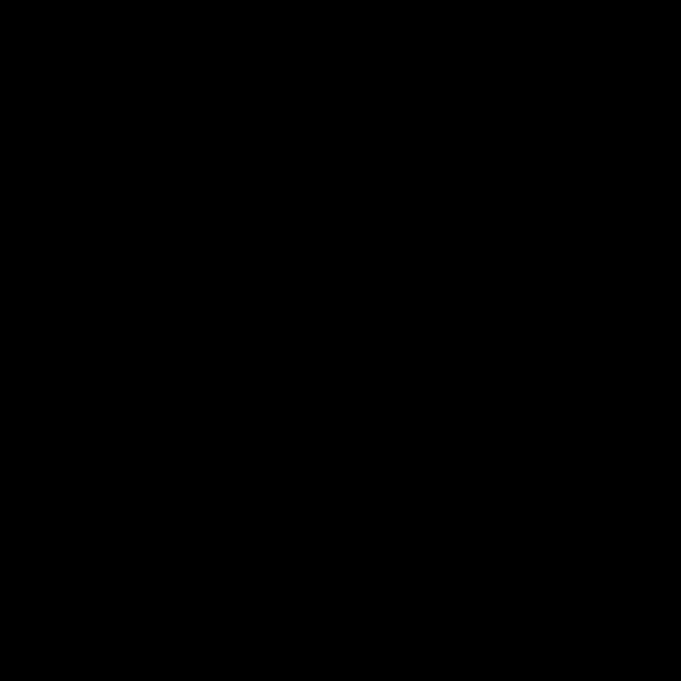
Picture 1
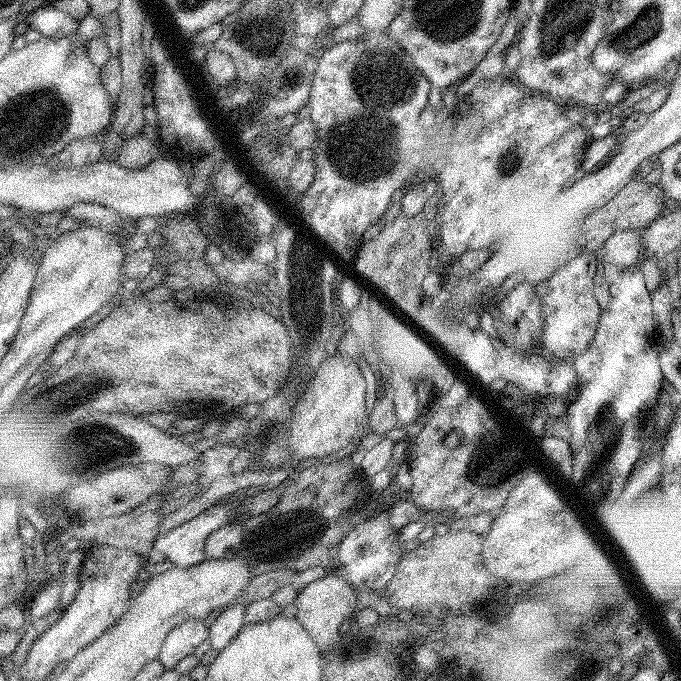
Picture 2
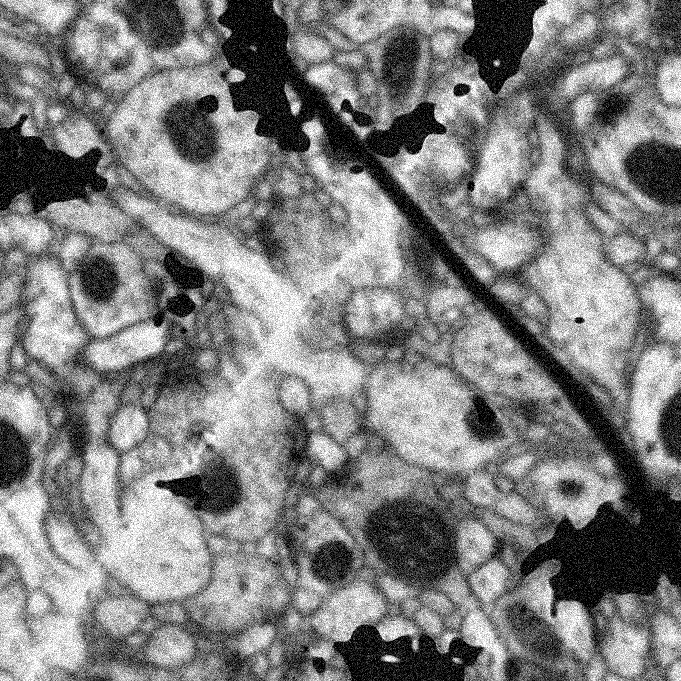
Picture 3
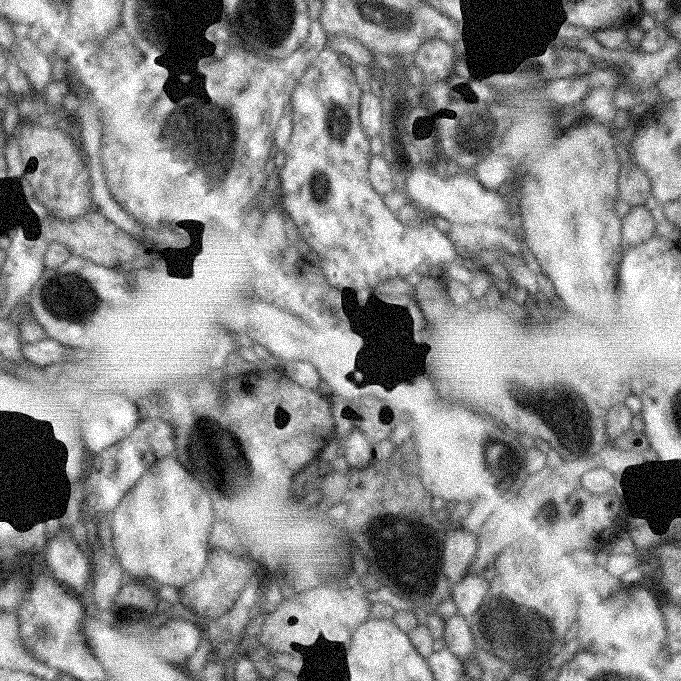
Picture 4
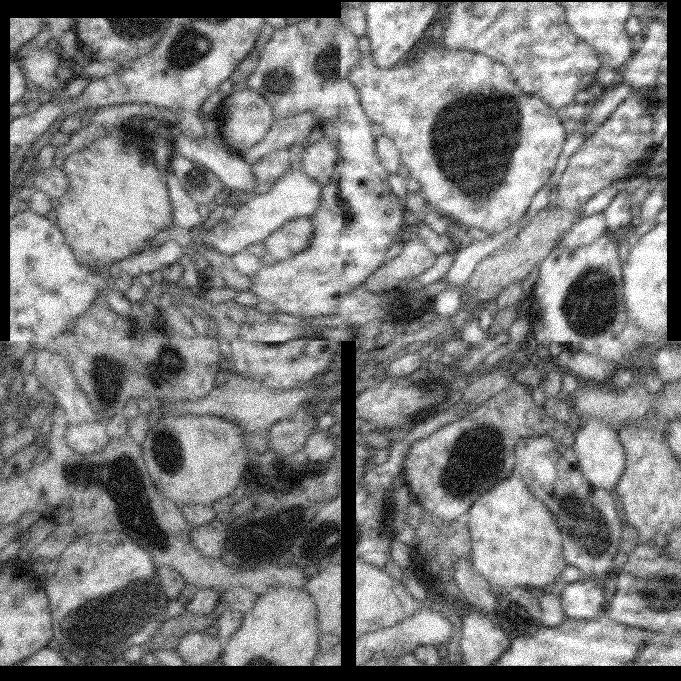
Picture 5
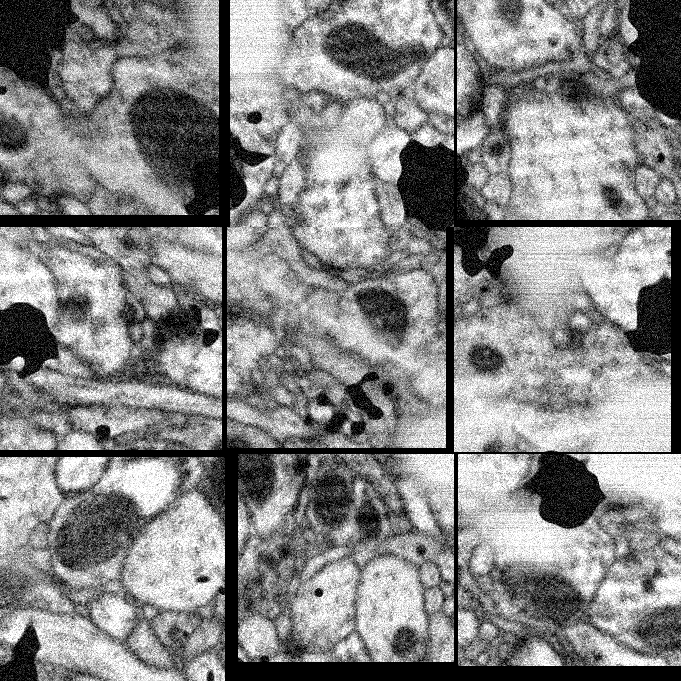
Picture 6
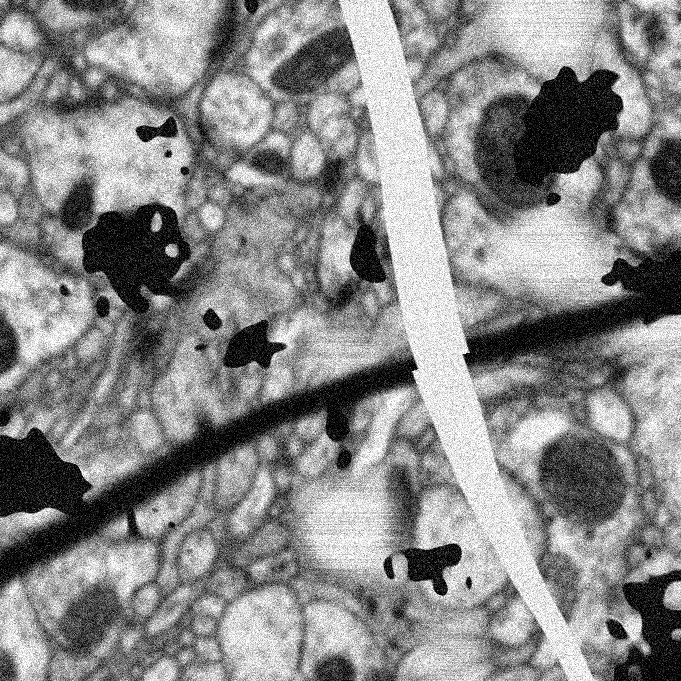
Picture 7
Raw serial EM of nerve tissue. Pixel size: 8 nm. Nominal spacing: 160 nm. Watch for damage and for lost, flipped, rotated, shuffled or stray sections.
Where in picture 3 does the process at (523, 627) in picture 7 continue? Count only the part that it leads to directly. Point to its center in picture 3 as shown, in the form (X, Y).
(66, 541)

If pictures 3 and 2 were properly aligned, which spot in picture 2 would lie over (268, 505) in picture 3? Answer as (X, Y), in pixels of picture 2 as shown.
(424, 497)

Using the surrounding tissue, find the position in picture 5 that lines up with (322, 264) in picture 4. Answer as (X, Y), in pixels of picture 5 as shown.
(357, 285)

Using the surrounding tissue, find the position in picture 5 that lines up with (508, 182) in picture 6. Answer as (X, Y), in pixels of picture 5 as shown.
(178, 213)

